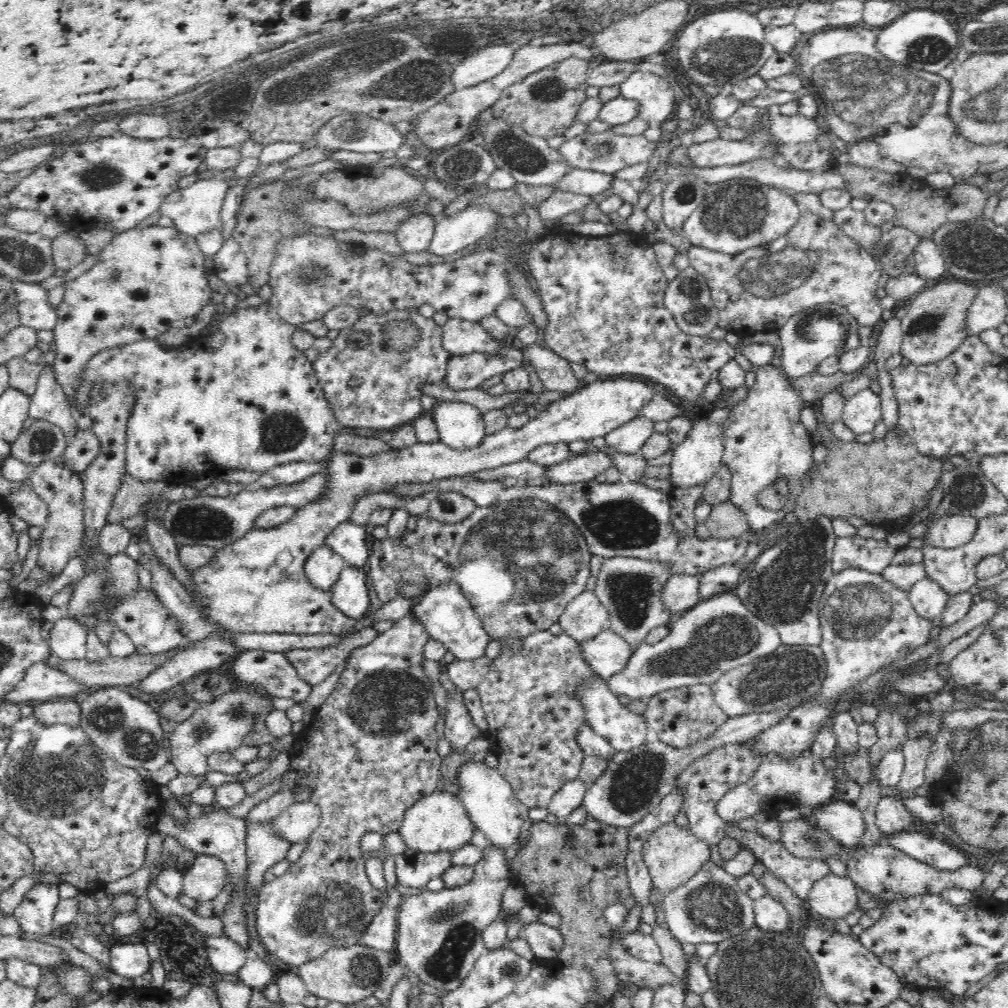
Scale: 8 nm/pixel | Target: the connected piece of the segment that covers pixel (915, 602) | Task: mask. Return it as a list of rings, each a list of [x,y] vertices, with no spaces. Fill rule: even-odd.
[[[928,577],[919,580],[913,587],[910,587],[908,596],[915,611],[930,620],[936,617],[942,618],[943,610],[949,599],[948,593]]]

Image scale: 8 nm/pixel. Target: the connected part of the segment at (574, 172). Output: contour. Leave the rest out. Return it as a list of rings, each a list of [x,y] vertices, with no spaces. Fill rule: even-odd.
[[[573,168],[557,183],[550,186],[549,190],[561,190],[562,192],[573,192],[574,194],[595,197],[598,194],[602,194],[605,190],[611,190],[614,178],[614,174]]]

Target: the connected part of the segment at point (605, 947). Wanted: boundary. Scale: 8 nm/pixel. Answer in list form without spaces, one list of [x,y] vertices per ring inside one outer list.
[[[587,818],[580,825],[567,825],[561,822],[552,825],[546,821],[532,823],[526,848],[520,849],[509,864],[513,882],[525,886],[529,904],[541,910],[553,910],[561,916],[559,931],[564,937],[563,948],[556,958],[564,965],[584,965],[592,969],[596,977],[595,990],[599,992],[599,1006],[610,1003],[619,990],[618,976],[610,959],[612,926],[604,918],[603,910],[613,902],[624,902],[631,895],[629,878],[625,866],[628,854],[628,829],[612,826],[594,818]]]

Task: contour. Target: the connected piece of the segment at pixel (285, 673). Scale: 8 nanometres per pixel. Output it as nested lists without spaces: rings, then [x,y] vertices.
[[[260,649],[242,650],[237,658],[234,659],[232,670],[235,674],[235,679],[238,678],[238,682],[260,687],[260,689],[264,689],[266,695],[270,695],[272,698],[277,696],[280,698],[292,698],[297,703],[305,702],[310,696],[313,687],[299,677],[297,670],[292,666],[285,653]]]

